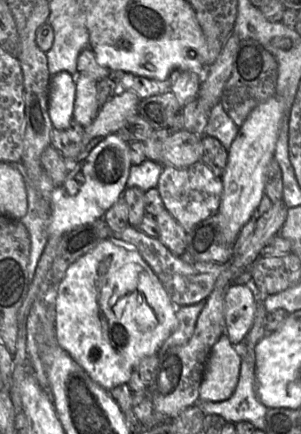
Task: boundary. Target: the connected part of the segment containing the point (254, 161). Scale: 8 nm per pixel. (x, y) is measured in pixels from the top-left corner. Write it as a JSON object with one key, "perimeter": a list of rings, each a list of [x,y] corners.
{"perimeter":[[[275,95],[252,110],[239,128],[228,151],[228,161],[222,178],[223,191],[218,214],[225,243],[233,245],[242,227],[256,213],[265,193],[270,162],[274,158],[278,134],[284,117],[284,107]]]}

